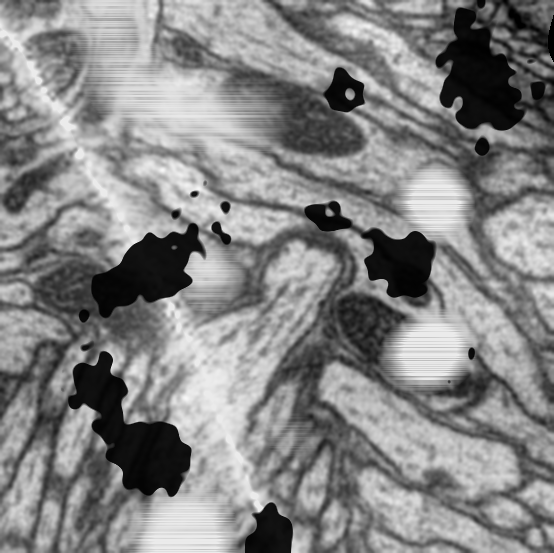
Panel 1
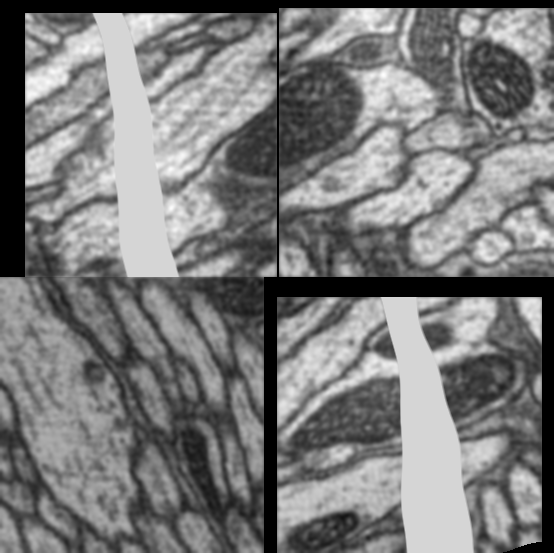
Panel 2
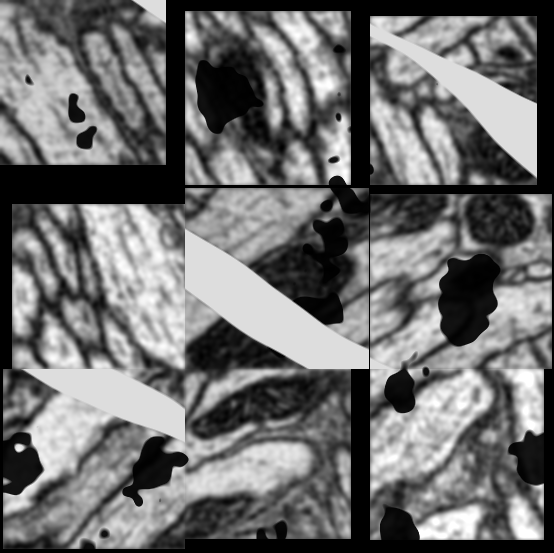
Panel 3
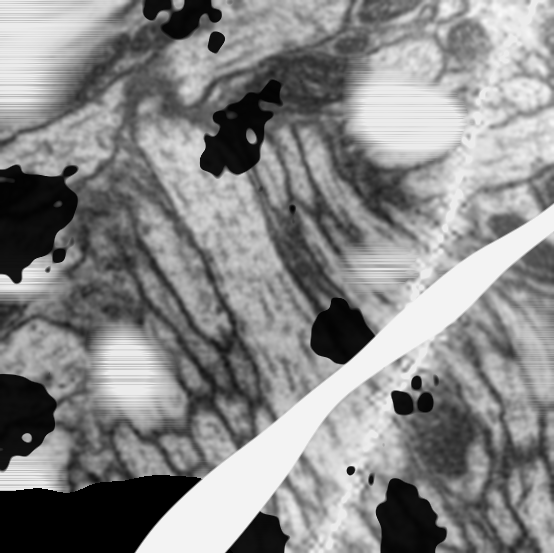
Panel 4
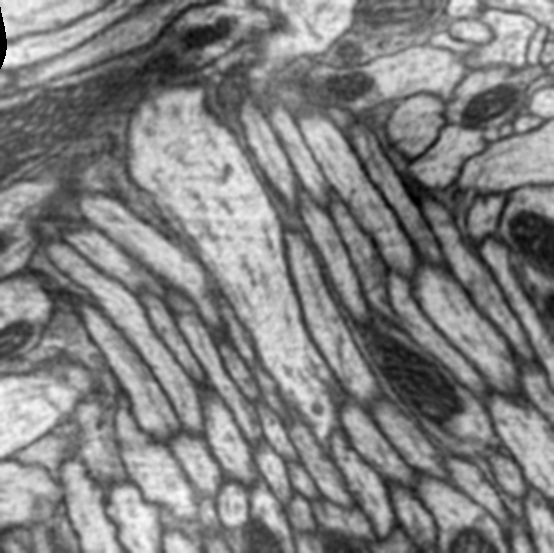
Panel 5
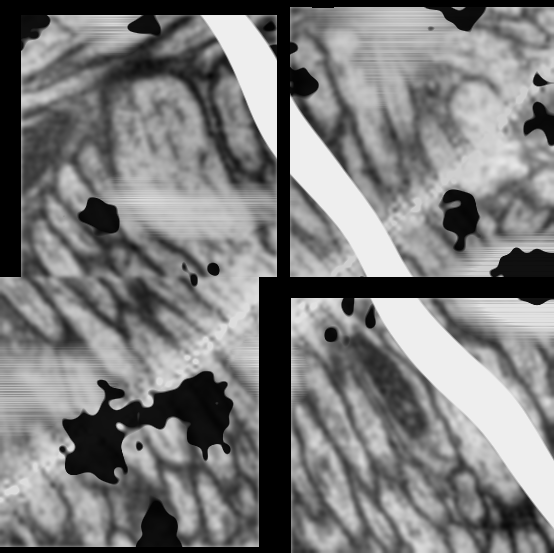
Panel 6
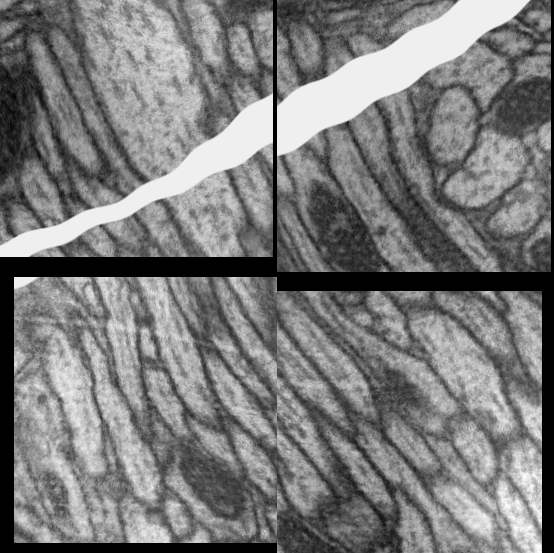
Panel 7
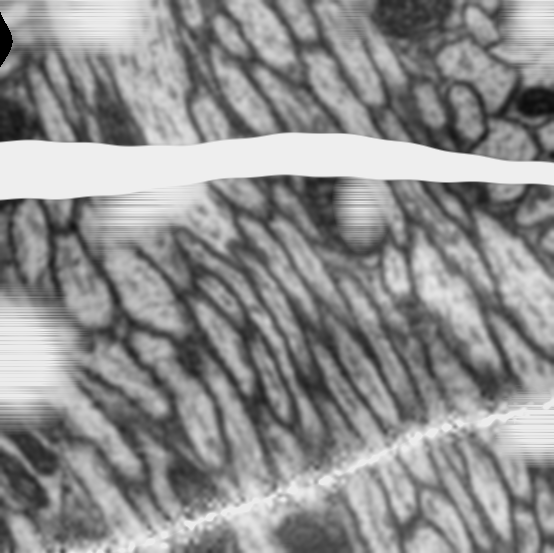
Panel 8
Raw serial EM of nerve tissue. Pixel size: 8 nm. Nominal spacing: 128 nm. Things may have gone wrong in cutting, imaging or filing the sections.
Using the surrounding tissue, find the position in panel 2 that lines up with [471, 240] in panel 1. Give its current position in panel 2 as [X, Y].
[82, 276]

